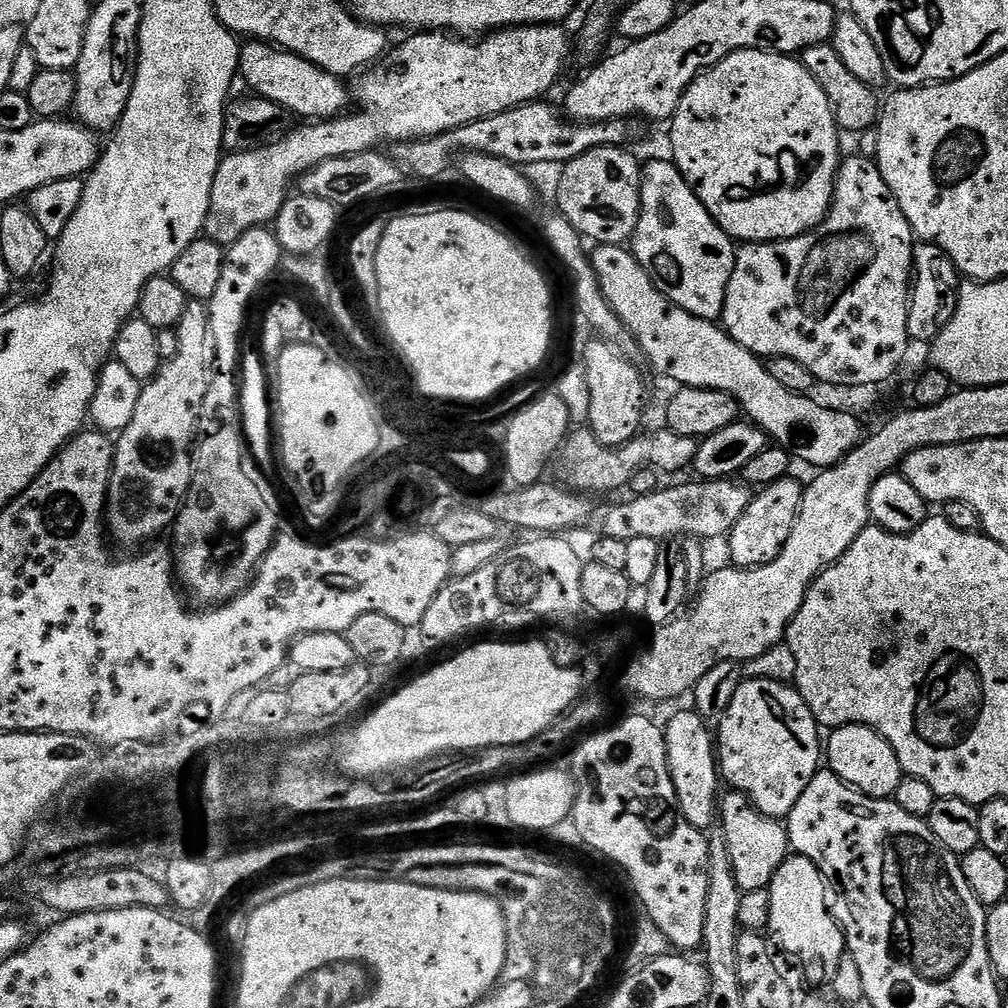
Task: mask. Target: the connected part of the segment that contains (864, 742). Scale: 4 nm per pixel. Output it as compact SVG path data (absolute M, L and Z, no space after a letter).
M847 724L831 729L826 736L826 764L835 776L850 787L875 800L887 800L895 797L904 772L898 762L898 754L872 729L864 724Z

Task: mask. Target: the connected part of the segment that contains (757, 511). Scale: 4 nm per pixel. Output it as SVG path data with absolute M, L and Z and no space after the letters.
M778 478L773 484L765 484L753 495L750 506L738 518L738 522L728 533L732 564L737 568L756 568L778 558L786 538L796 521L800 503L804 497L805 485L793 478Z

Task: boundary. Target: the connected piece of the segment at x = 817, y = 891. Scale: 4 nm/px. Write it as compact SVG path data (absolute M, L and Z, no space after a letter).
M789 855L782 866L778 866L766 891L770 894L767 931L772 932L771 939L776 939L804 967L806 983L831 985L846 954L846 945L844 931L832 915L829 885L818 866L805 856Z

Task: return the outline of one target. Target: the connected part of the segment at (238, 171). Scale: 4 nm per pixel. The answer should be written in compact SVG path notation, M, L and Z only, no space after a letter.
M525 24L496 30L485 35L481 44L472 44L476 42L468 38L453 38L440 30L420 30L409 36L412 37L396 53L391 53L392 65L388 69L376 66L361 71L351 81L351 99L360 107L353 116L341 114L333 116L331 120L304 122L301 128L300 125L293 127L291 132L270 144L245 152L229 152L221 159L214 174L208 221L204 223L207 239L221 246L231 246L251 228L271 225L285 200L289 199L288 187L291 184L293 187L297 178L322 162L379 149L383 140L407 142L440 136L443 132L453 132L455 128L470 122L502 114L520 104L539 101L547 97L544 95L555 86L568 60L568 36L556 24Z

